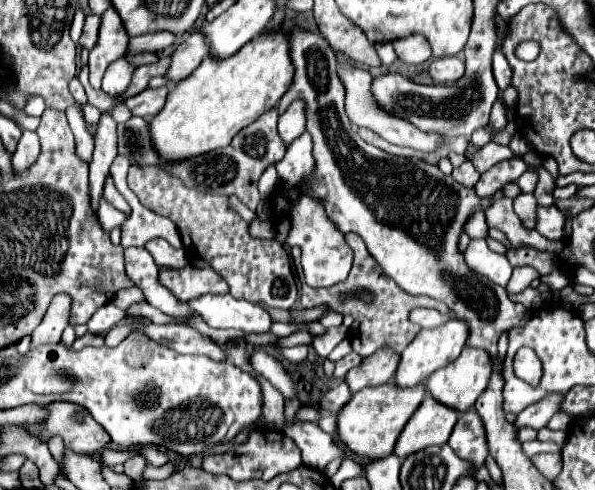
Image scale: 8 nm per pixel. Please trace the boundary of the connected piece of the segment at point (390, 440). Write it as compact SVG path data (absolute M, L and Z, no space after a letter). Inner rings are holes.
M390 381L380 387L368 387L364 391L358 391L338 413L338 439L348 449L352 449L356 455L360 455L364 459L388 457L394 451L404 425L414 415L414 411L420 407L424 397L426 397L424 383L420 383L412 389L408 389L408 387L402 389L402 387L396 387L394 381Z

